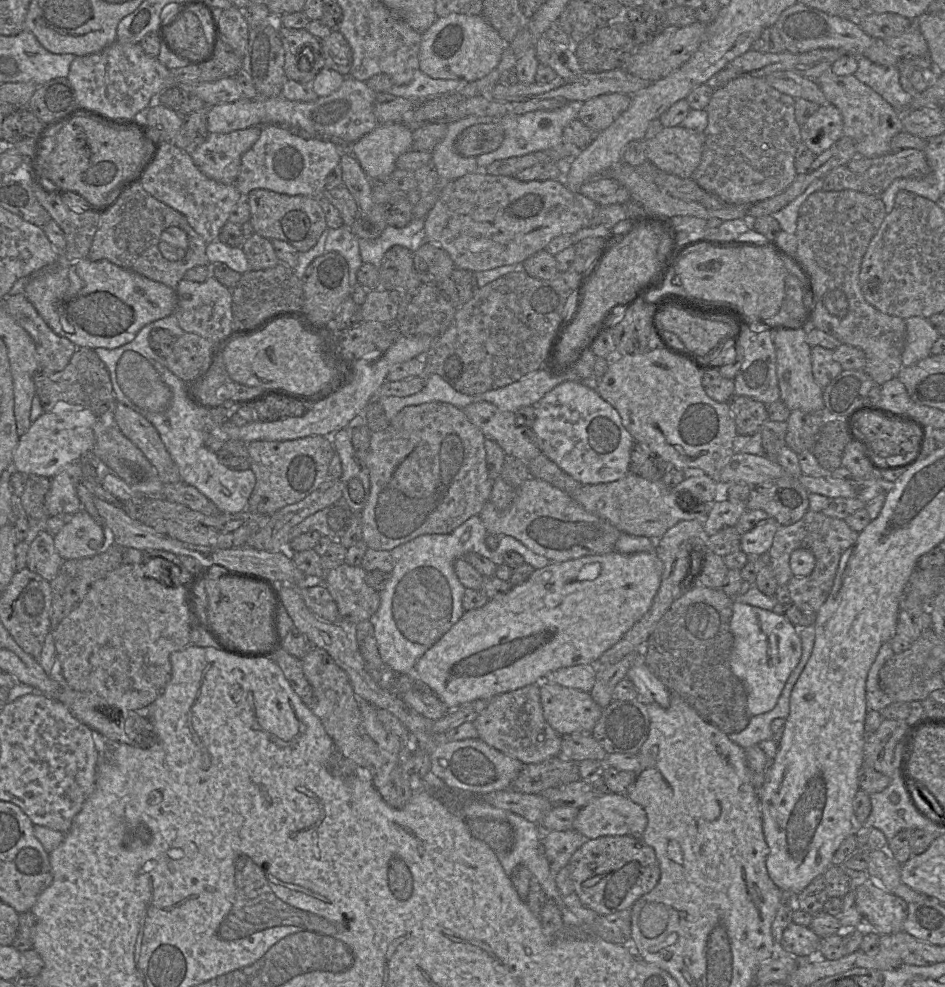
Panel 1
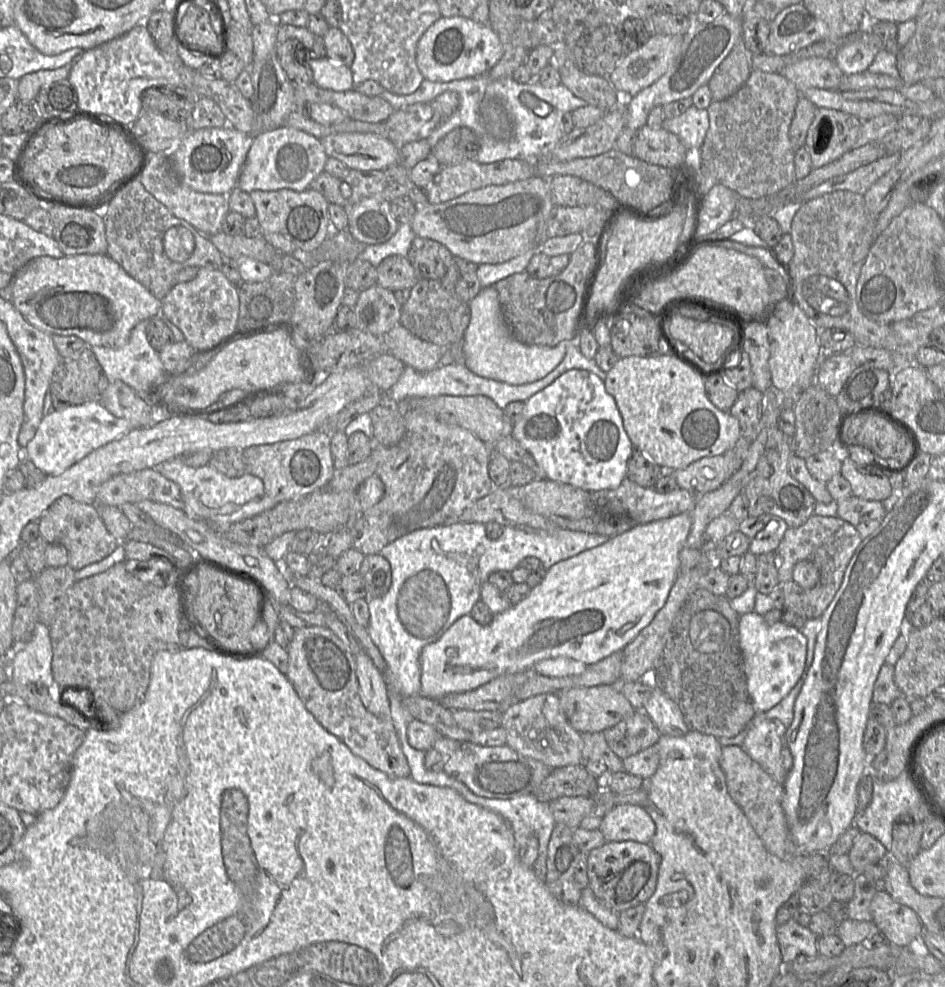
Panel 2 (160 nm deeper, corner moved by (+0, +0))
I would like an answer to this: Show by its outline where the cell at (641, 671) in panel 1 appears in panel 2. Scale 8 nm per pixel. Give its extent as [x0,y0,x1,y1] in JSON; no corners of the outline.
[642,688,690,737]

